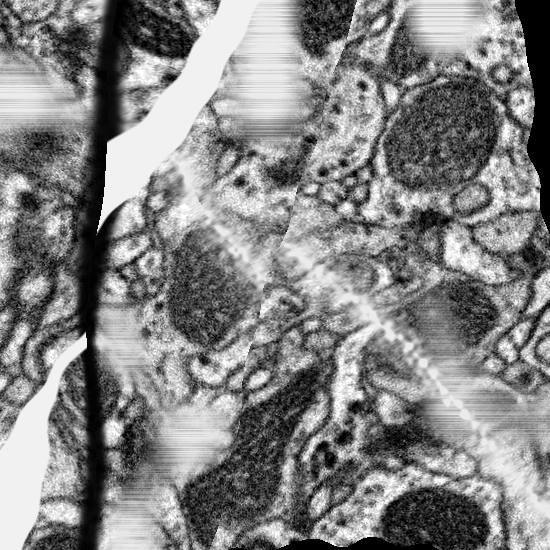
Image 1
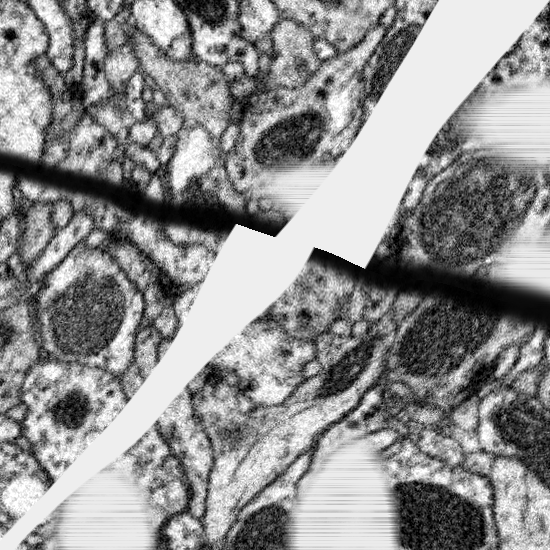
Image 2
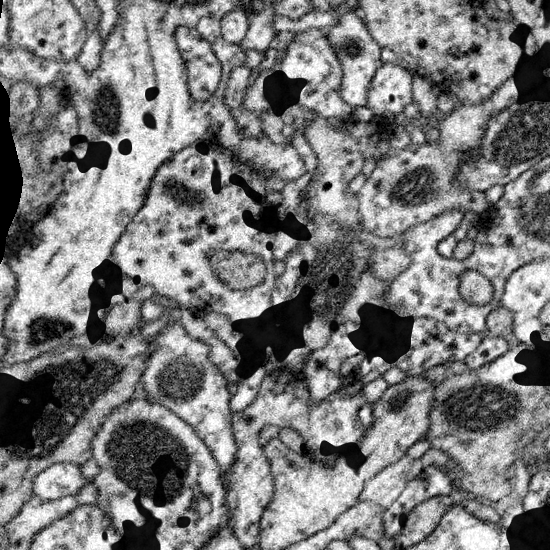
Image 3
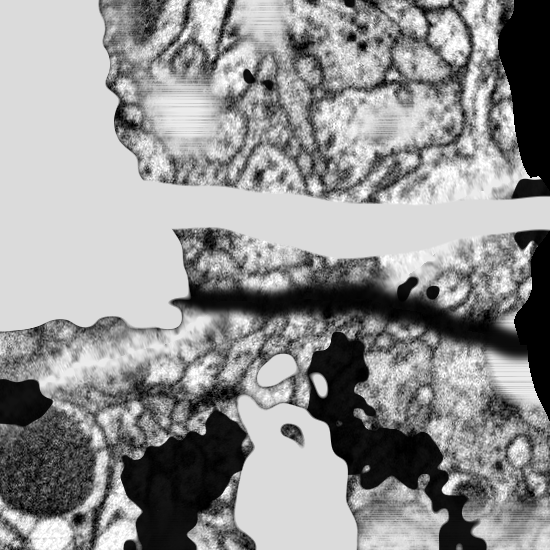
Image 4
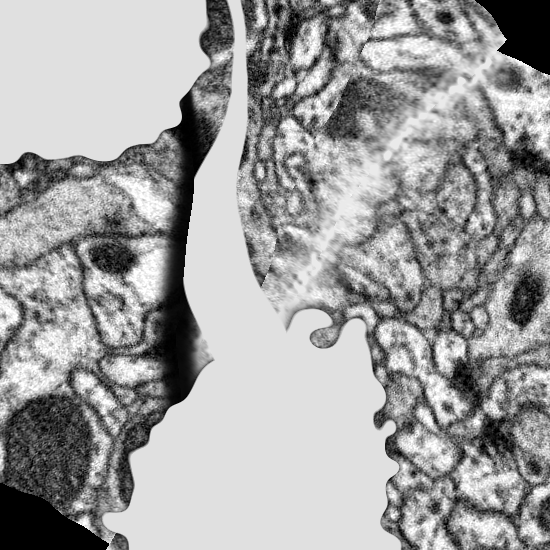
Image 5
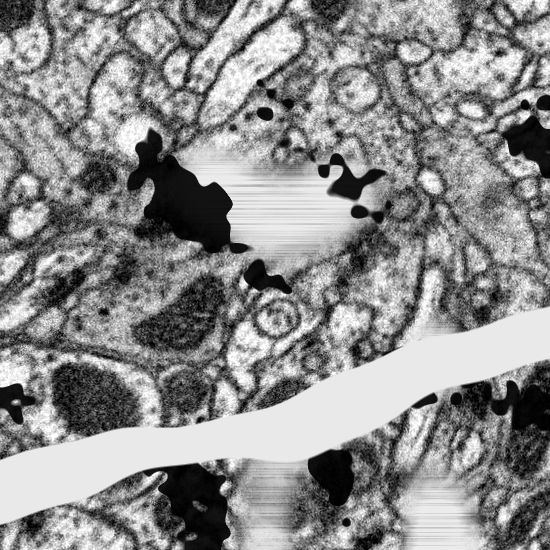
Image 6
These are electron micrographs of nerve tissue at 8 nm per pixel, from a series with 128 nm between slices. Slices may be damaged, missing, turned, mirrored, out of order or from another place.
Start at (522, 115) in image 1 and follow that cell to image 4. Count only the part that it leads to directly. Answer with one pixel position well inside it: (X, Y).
(507, 123)

